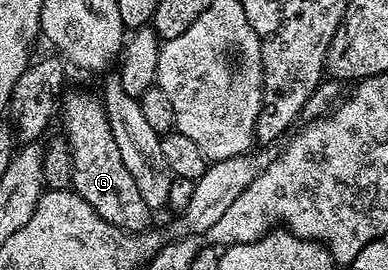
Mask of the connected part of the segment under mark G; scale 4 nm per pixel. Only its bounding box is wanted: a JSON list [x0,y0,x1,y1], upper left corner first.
[60,91,152,233]

